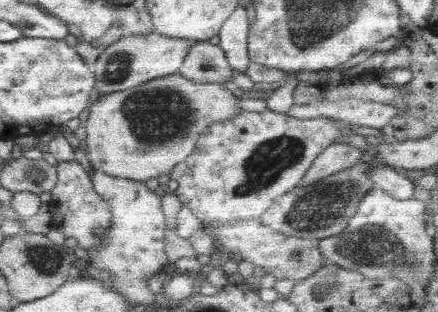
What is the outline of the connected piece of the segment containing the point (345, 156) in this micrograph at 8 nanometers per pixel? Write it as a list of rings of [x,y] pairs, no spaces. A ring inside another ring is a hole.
[[[333,143],[317,155],[309,170],[305,172],[305,178],[295,187],[307,186],[320,178],[352,167],[361,160],[361,156],[363,151],[360,148],[346,143]]]

